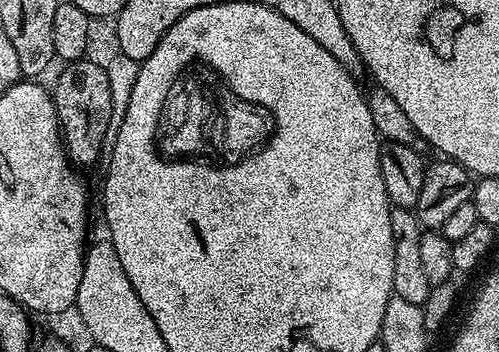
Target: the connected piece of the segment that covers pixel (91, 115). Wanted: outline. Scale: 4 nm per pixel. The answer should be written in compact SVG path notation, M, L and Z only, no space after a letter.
M90 59L67 63L52 89L54 109L58 115L58 127L62 129L66 154L71 164L79 169L103 159L104 134L108 131L108 122L112 117L112 89L108 87L108 74L101 63L98 65Z

